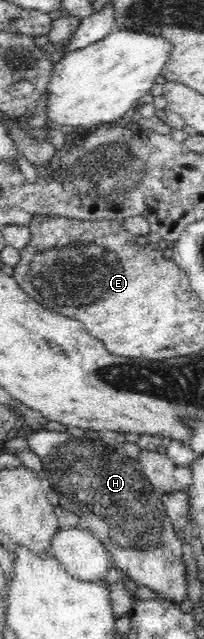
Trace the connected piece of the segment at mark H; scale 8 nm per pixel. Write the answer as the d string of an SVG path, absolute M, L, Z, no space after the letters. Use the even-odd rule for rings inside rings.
M40 429L33 431L27 438L29 442L29 450L34 452L36 456L39 456L42 462L42 476L39 477L42 489L44 492L49 492L54 490L60 495L60 508L67 509L73 514L79 517L79 521L88 531L92 532L94 538L98 538L105 548L108 550L108 553L111 554L111 557L114 558L112 561L112 566L118 568L120 572L124 572L124 576L127 576L127 580L132 580L132 584L137 584L139 586L149 587L150 591L153 591L153 594L160 596L164 600L168 600L170 603L179 605L180 602L184 602L187 599L188 584L186 583L186 565L184 565L181 539L177 536L177 532L173 527L171 519L167 516L165 512L163 501L160 496L158 496L148 482L146 475L142 473L141 464L136 460L131 459L127 454L122 451L117 450L114 447L110 447L107 444L102 444L101 440L90 439L87 437L76 437L68 434L67 432L58 432L50 431L47 429Z

